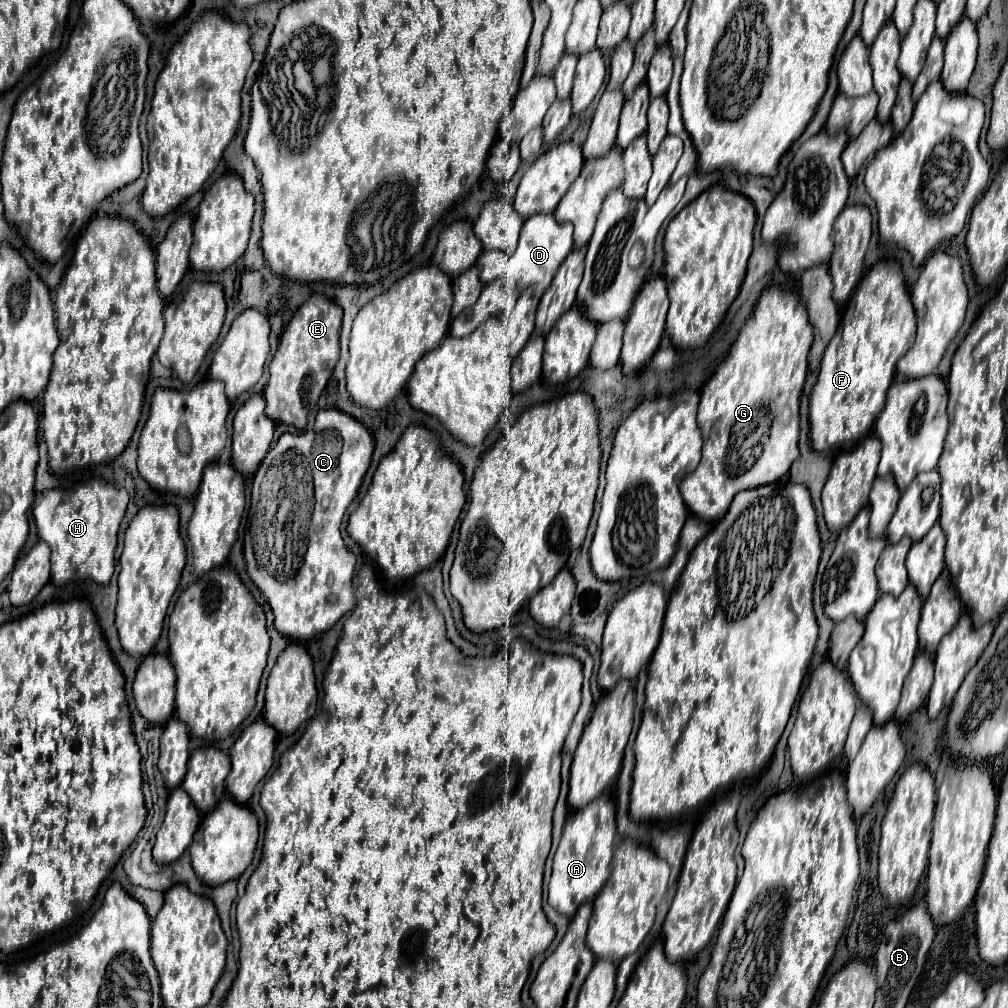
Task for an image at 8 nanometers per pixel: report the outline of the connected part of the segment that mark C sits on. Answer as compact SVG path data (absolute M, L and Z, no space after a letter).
M320 409L316 413L316 425L314 429L302 433L302 435L294 435L294 433L284 433L278 443L268 451L268 455L264 457L264 461L260 463L258 471L254 473L252 479L252 503L250 503L250 541L252 541L252 551L246 553L246 569L248 575L252 577L252 581L258 585L258 589L262 591L262 595L266 597L266 601L272 607L274 613L274 627L286 635L292 637L294 641L308 641L314 639L322 633L326 633L328 629L332 629L346 613L352 611L354 607L354 585L352 585L352 577L354 577L354 567L356 567L356 557L354 553L344 545L342 535L340 535L340 523L342 517L350 505L350 501L356 497L358 487L370 467L370 459L372 459L372 451L374 451L374 439L368 433L368 429L356 421L354 417L338 411L338 409Z

